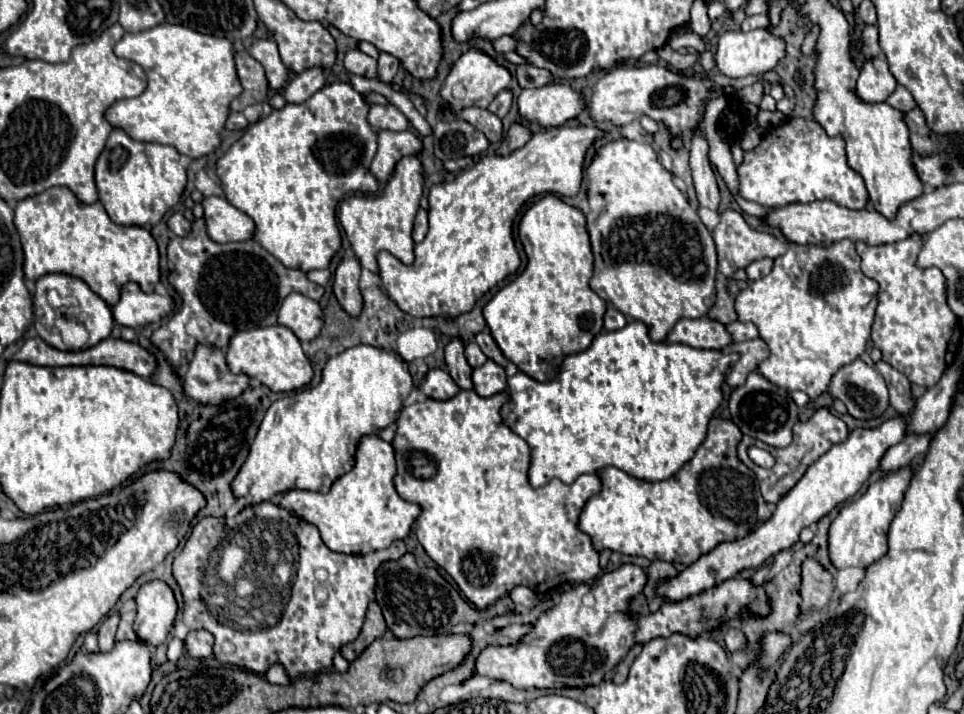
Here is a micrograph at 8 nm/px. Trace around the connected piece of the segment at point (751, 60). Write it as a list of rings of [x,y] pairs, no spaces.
[[[758,28],[750,32],[724,32],[718,40],[716,66],[722,74],[730,78],[742,78],[750,74],[762,74],[774,70],[776,64],[786,56],[786,42],[770,32],[768,28]]]

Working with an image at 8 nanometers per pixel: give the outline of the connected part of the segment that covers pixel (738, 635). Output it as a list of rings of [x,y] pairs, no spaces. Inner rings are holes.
[[[728,628],[726,634],[724,634],[724,642],[726,642],[726,648],[732,652],[732,650],[738,650],[744,646],[744,634],[742,630],[738,628]]]

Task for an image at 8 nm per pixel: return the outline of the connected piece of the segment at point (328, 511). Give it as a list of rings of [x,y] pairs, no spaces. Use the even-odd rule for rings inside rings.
[[[364,436],[356,450],[356,466],[340,476],[328,494],[290,490],[282,494],[280,506],[296,512],[306,522],[318,526],[324,544],[342,554],[368,554],[388,548],[394,540],[404,540],[416,524],[422,508],[398,496],[392,480],[396,476],[396,458],[392,444],[380,436]]]

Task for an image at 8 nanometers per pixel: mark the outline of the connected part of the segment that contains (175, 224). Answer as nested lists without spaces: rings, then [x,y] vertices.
[[[174,212],[174,214],[170,216],[170,220],[168,220],[168,228],[170,228],[176,236],[186,236],[186,234],[190,234],[192,224],[190,224],[180,212]]]

